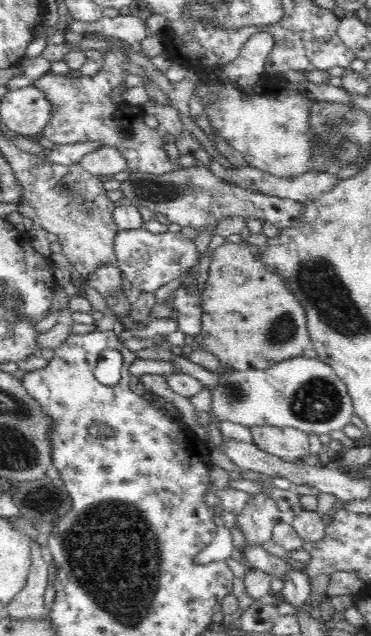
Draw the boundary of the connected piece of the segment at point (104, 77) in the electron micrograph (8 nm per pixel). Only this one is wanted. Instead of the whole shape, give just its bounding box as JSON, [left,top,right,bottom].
[32,48,176,175]

